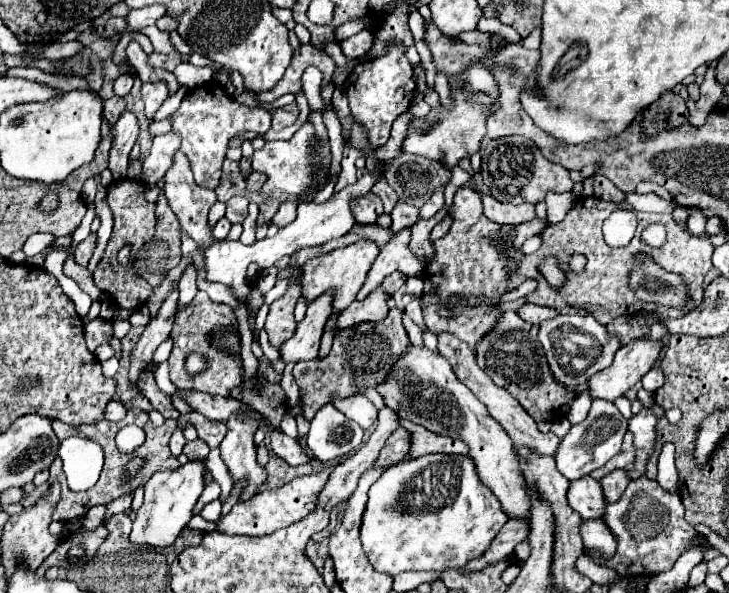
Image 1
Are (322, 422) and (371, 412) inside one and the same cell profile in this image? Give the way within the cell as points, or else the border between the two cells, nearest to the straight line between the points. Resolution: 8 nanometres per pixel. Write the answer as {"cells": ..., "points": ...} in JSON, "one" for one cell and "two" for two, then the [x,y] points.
{"cells":"two","points":[[329,402],[332,406],[335,406],[335,409],[343,413],[347,419],[354,421],[364,430]]}

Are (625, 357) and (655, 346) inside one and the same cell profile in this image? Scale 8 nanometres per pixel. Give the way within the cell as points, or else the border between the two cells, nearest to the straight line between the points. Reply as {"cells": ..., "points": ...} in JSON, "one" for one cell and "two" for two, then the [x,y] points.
{"cells":"one","points":[[638,351]]}

